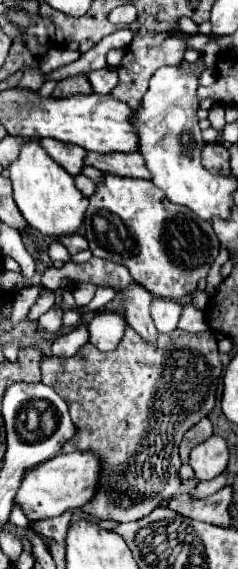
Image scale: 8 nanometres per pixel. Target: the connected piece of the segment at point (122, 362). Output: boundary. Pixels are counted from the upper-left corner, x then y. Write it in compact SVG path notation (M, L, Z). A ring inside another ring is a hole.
M126 325L122 341L110 353L102 353L94 345L86 343L74 357L42 359L42 383L52 387L68 403L74 427L78 427L74 439L64 443L62 453L92 449L104 459L100 489L96 497L82 507L88 515L96 519L114 519L120 523L136 521L150 515L162 499L172 499L180 493L182 463L178 457L178 445L182 435L212 411L220 373L222 361L212 331L188 333L176 329L172 333L162 333L158 337L158 345L154 347L142 341L138 333Z

